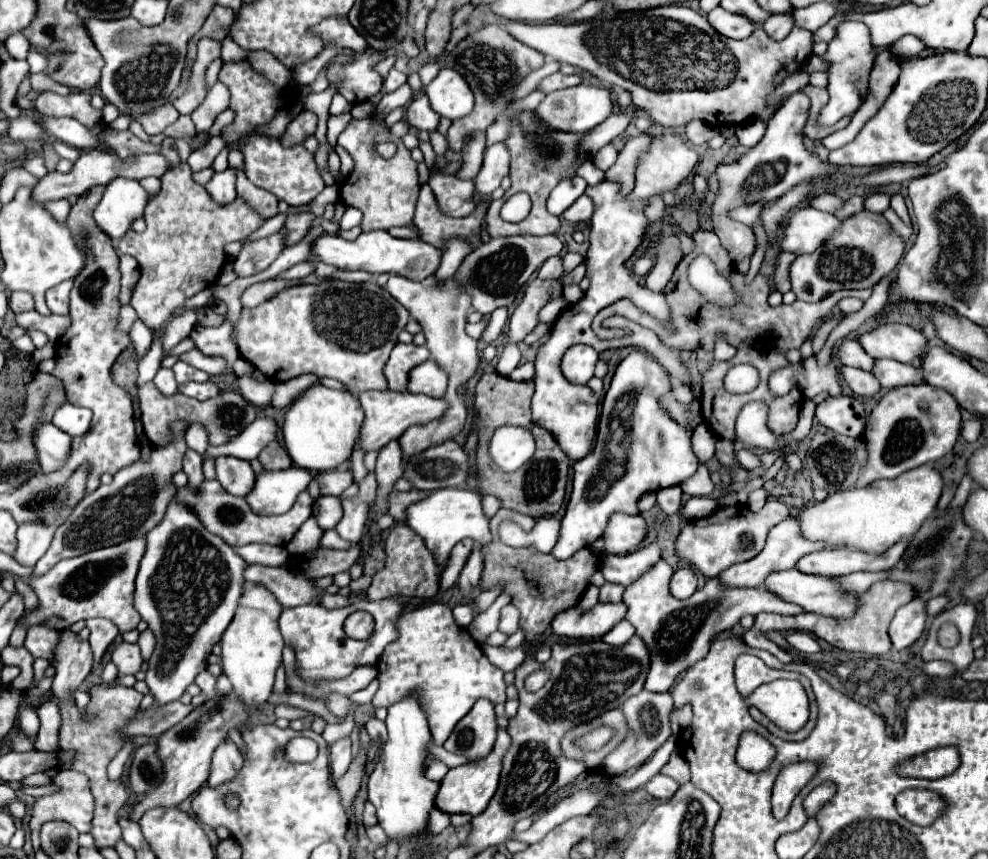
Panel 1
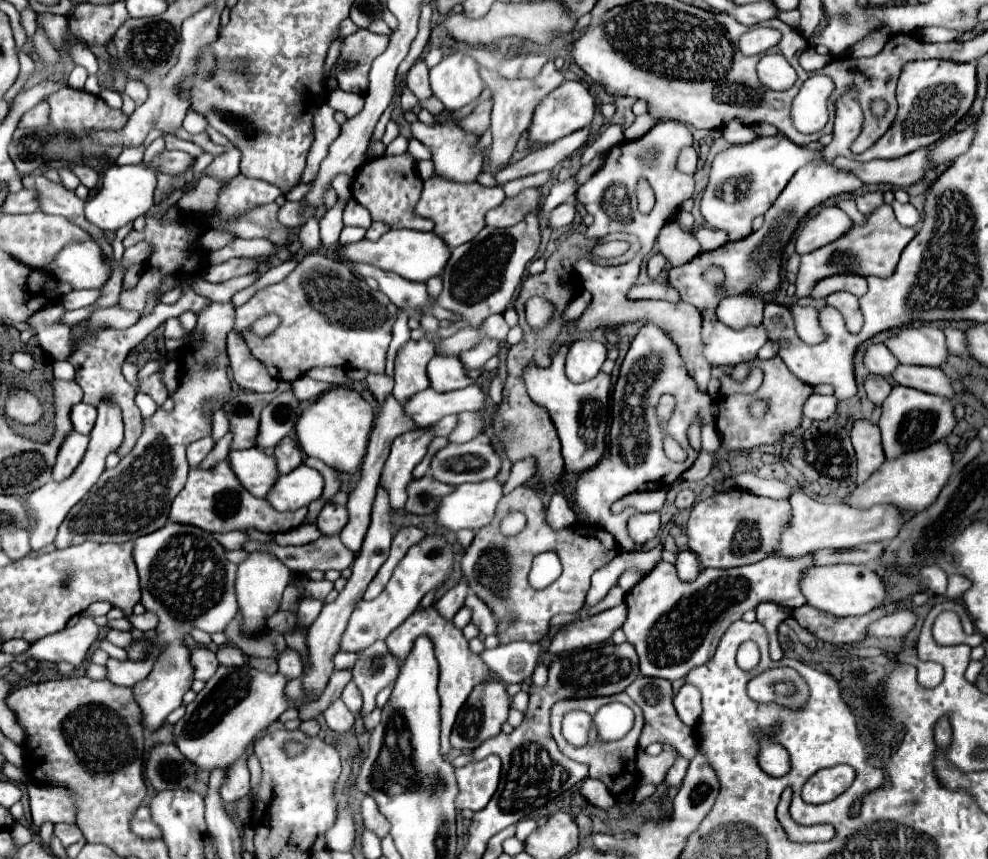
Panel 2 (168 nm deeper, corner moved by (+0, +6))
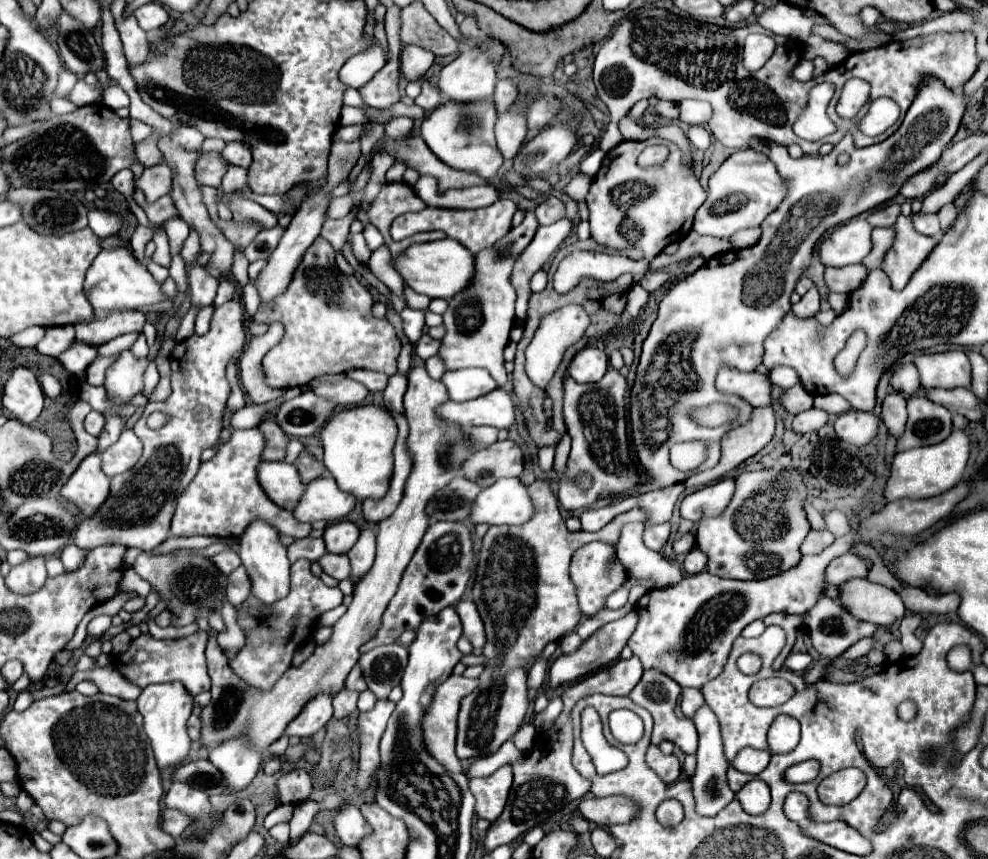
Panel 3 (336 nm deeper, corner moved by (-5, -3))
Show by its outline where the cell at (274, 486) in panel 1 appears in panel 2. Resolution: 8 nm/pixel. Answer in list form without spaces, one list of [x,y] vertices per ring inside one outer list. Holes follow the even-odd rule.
[[[302,464],[290,474],[280,474],[276,484],[270,488],[266,500],[274,510],[280,510],[280,512],[296,510],[320,498],[322,488],[324,488],[322,474]]]

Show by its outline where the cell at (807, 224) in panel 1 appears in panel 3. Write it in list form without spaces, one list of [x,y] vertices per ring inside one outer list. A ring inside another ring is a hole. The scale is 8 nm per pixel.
[[[851,219],[835,227],[831,233],[827,233],[827,237],[819,247],[823,265],[845,267],[845,265],[861,263],[861,259],[873,247],[871,231],[873,227],[865,219]]]

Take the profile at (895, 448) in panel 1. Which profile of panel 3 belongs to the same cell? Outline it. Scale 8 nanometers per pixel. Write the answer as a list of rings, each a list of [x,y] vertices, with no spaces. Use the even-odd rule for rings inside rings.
[[[911,397],[907,399],[909,421],[903,437],[897,441],[897,451],[907,451],[911,447],[941,443],[951,435],[951,413],[925,397]]]

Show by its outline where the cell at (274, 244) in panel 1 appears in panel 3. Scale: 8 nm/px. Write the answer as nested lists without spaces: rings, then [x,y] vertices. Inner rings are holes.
[[[221,279],[219,289],[217,289],[217,297],[215,297],[215,307],[219,307],[225,301],[233,299],[233,295],[235,295],[235,283],[229,281],[229,279]]]

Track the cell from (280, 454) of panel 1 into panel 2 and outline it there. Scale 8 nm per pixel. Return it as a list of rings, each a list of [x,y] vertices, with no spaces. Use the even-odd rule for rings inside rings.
[[[286,436],[274,448],[274,458],[276,458],[278,472],[280,474],[288,474],[290,470],[294,470],[296,466],[302,464],[302,450],[298,448],[298,442],[294,438]]]

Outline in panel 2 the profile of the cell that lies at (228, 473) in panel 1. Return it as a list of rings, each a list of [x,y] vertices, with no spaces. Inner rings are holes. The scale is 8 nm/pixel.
[[[248,448],[248,450],[230,450],[228,454],[230,468],[240,480],[240,484],[254,494],[256,498],[264,498],[270,486],[278,478],[278,470],[274,466],[274,458],[266,456],[262,450]]]

